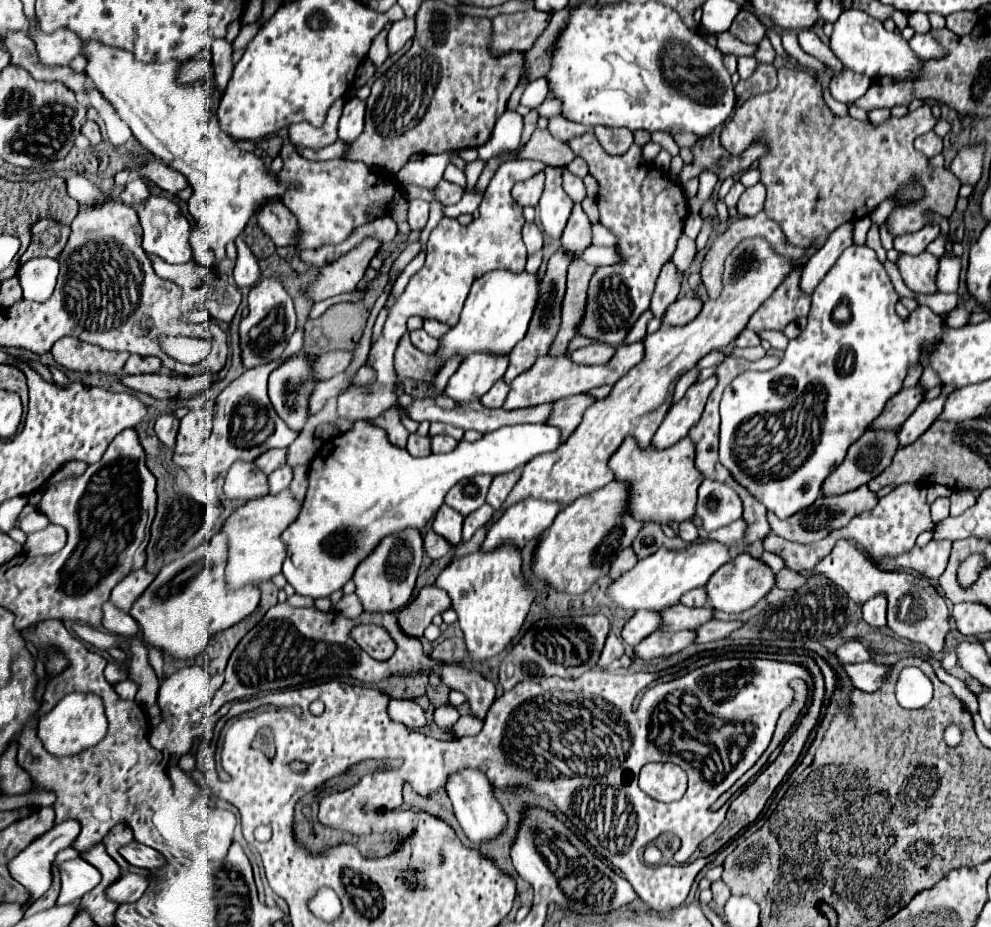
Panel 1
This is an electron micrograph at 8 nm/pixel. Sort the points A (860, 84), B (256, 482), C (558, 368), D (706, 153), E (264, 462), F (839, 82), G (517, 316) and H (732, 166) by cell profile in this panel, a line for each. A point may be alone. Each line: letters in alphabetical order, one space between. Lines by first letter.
A F
B
C
D H
E
G

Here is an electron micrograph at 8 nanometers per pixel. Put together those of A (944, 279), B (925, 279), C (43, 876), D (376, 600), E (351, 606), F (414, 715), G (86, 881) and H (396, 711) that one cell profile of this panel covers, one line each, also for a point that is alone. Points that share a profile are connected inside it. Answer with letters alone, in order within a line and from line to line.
A
B
C
D
E
F H
G

